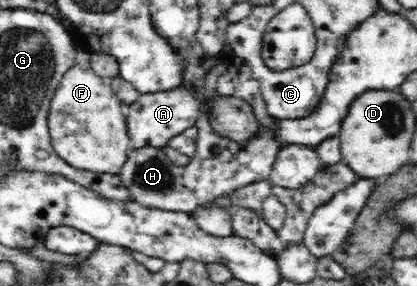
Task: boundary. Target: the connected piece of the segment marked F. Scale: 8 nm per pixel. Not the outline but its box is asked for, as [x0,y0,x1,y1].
[47,46,130,175]

